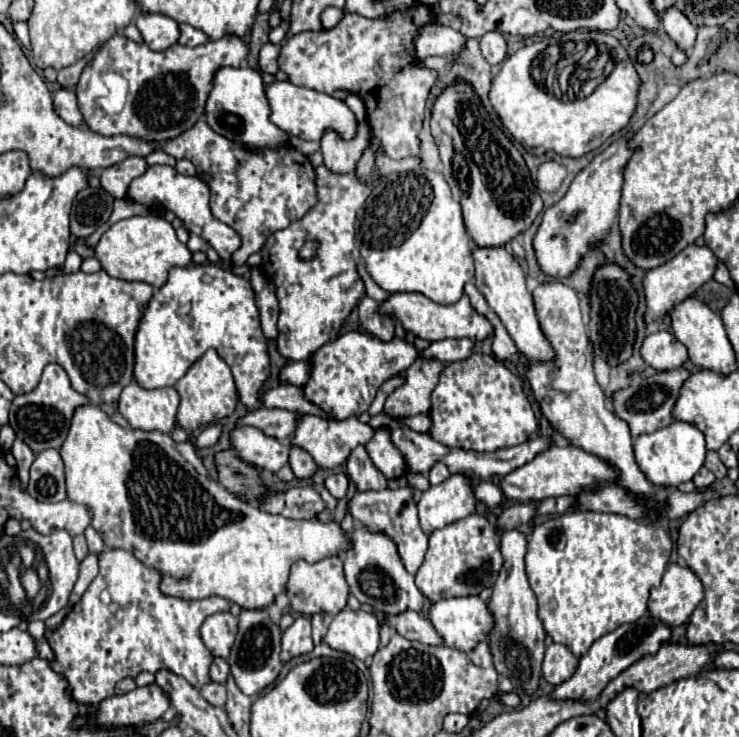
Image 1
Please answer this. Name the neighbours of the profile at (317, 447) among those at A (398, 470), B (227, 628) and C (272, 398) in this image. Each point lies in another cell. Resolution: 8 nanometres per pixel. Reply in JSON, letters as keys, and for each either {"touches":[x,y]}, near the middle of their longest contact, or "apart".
{"A":{"touches":[371,437]},"B":"apart","C":{"touches":[315,415]}}

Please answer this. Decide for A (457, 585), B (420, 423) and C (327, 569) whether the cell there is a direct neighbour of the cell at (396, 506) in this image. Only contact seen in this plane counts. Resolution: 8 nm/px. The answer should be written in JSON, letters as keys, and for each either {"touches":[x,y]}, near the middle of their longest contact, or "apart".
{"A":{"touches":[424,555]},"B":"apart","C":"apart"}

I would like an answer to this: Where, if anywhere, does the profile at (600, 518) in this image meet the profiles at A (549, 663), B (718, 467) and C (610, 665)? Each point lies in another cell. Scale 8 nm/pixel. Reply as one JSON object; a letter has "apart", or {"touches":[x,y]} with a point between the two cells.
{"A":{"touches":[568,649]},"B":"apart","C":{"touches":[611,631]}}

